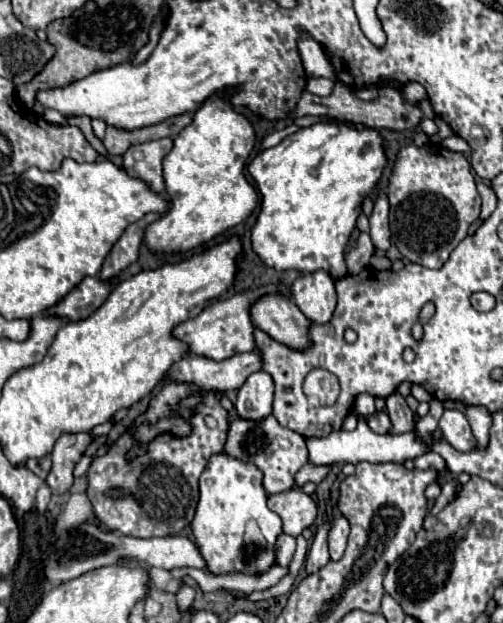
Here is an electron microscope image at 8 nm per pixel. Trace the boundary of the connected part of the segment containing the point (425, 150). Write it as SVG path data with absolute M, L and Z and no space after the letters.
M427 143L423 147L409 145L399 151L399 159L389 179L387 197L391 205L391 243L411 263L429 269L445 265L449 253L465 239L469 225L479 217L481 209L469 161L463 153L447 151L437 143Z

